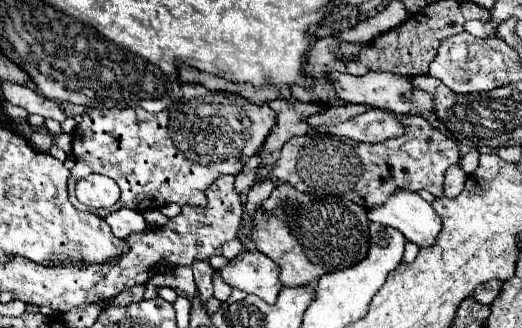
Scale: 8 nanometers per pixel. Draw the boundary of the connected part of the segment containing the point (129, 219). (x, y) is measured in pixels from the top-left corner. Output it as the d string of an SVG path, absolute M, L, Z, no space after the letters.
M118 209L118 211L110 213L110 215L106 215L104 221L110 225L112 233L118 239L126 239L130 233L146 229L146 221L144 221L142 213L132 211L132 209Z

